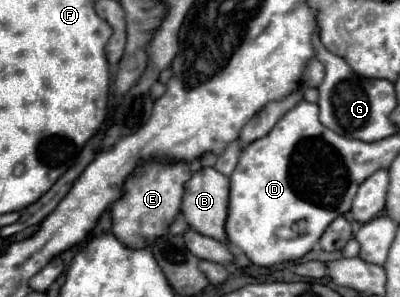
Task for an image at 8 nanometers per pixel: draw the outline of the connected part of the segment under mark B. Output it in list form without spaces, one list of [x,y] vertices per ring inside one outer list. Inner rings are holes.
[[[200,168],[192,178],[184,184],[184,198],[182,198],[182,214],[186,222],[200,234],[210,236],[214,240],[224,242],[226,232],[224,232],[224,222],[226,222],[226,202],[228,202],[228,192],[230,192],[230,180],[228,176],[220,174],[214,168]]]

